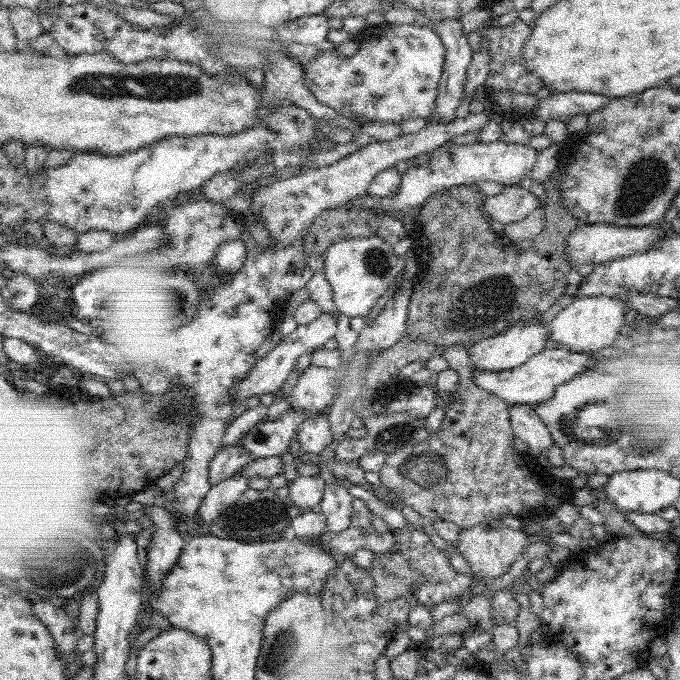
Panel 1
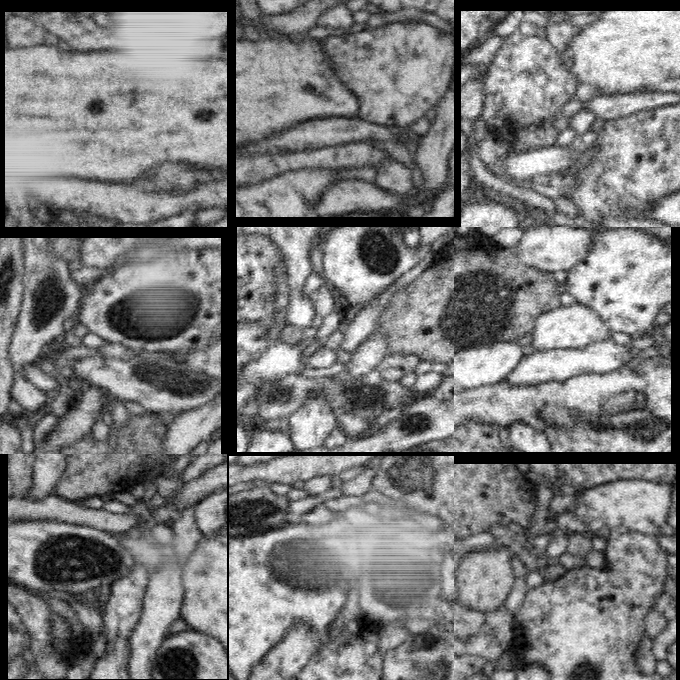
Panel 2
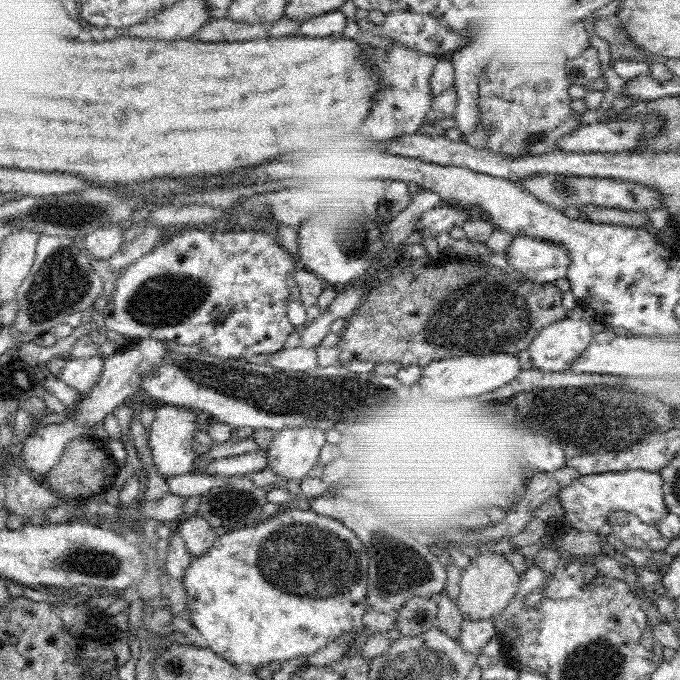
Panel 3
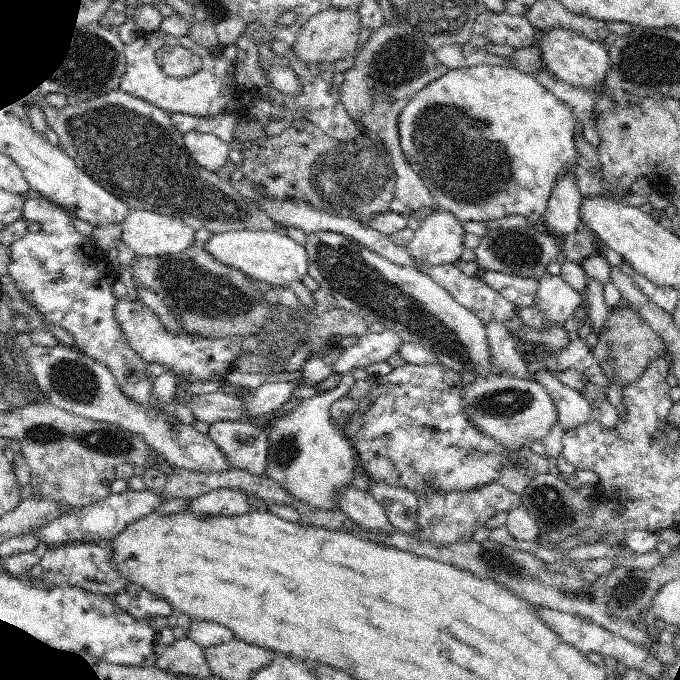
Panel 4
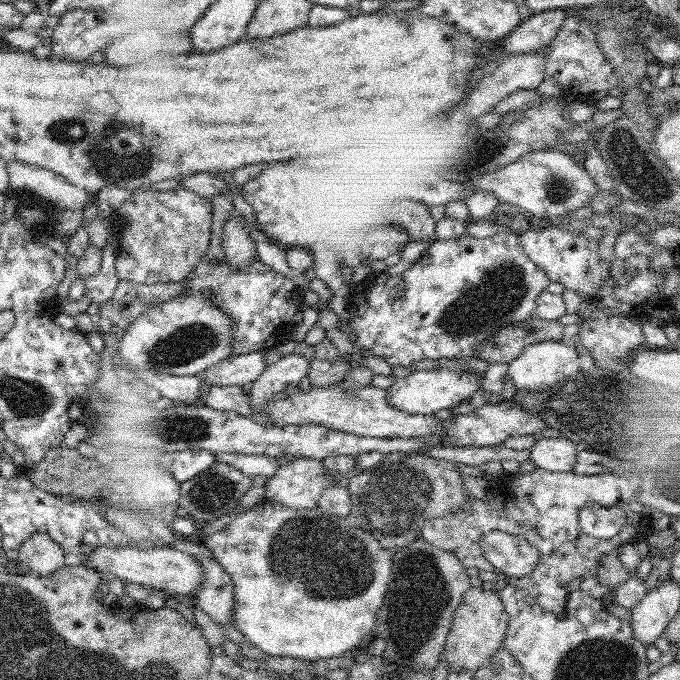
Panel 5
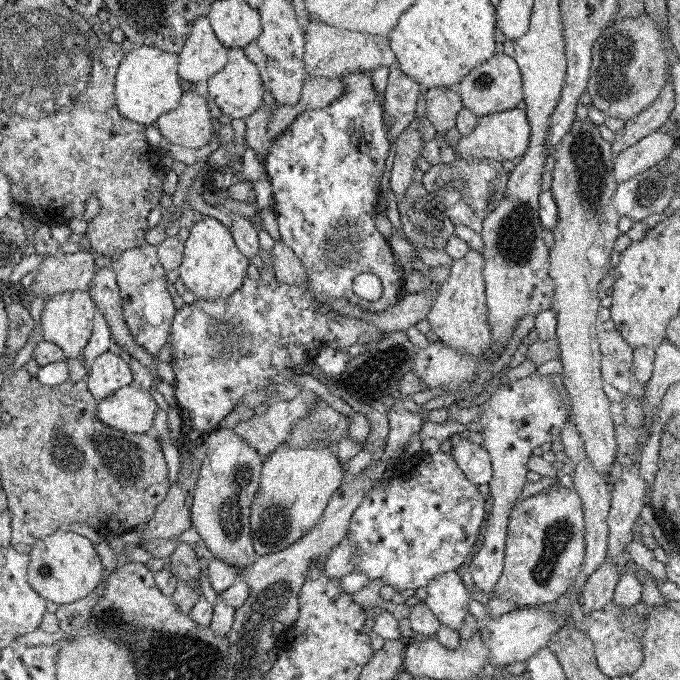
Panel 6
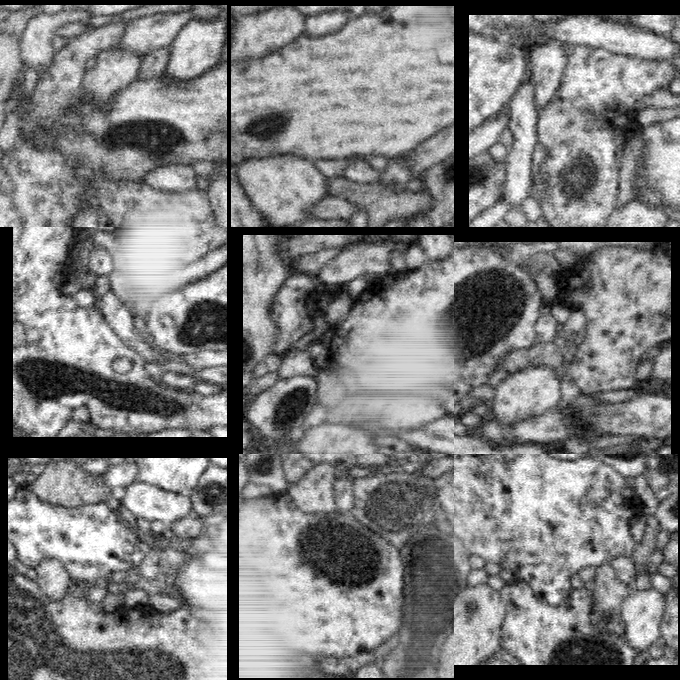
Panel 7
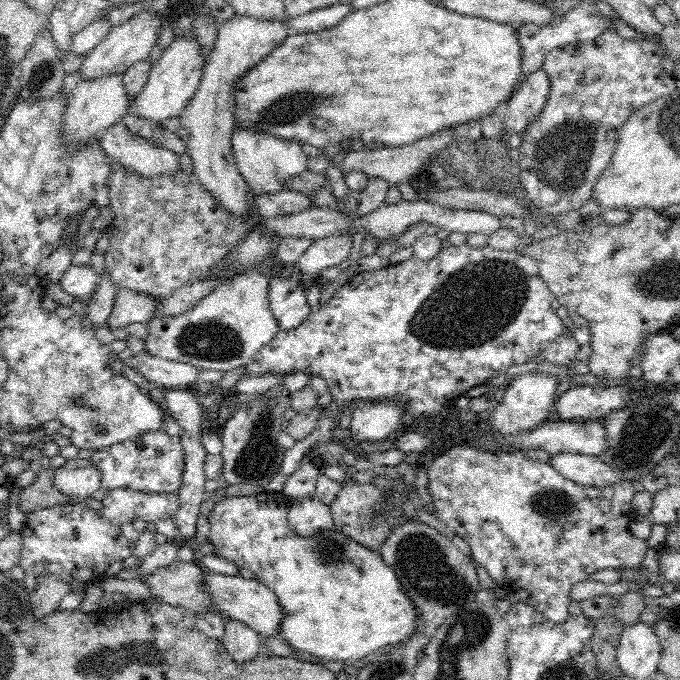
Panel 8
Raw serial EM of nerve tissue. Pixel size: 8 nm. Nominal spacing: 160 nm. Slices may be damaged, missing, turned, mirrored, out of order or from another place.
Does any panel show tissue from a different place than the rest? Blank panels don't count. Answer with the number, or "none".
6

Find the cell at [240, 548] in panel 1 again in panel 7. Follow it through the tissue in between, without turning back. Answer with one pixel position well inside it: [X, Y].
[330, 586]

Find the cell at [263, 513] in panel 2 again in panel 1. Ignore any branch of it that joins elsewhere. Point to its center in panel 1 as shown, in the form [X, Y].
[259, 515]

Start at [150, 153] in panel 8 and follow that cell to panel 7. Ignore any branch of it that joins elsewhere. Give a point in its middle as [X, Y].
[170, 178]

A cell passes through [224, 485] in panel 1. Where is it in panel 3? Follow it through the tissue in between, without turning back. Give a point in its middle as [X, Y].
[198, 534]

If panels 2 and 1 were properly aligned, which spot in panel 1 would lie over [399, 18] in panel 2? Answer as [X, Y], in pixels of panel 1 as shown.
[390, 28]

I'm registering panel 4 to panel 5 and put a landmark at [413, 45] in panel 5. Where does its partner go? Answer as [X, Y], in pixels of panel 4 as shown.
[145, 573]

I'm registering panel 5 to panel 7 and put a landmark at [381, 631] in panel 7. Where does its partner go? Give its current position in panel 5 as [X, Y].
[369, 634]

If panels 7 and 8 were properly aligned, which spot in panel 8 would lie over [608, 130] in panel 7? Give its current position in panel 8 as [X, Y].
[592, 115]

